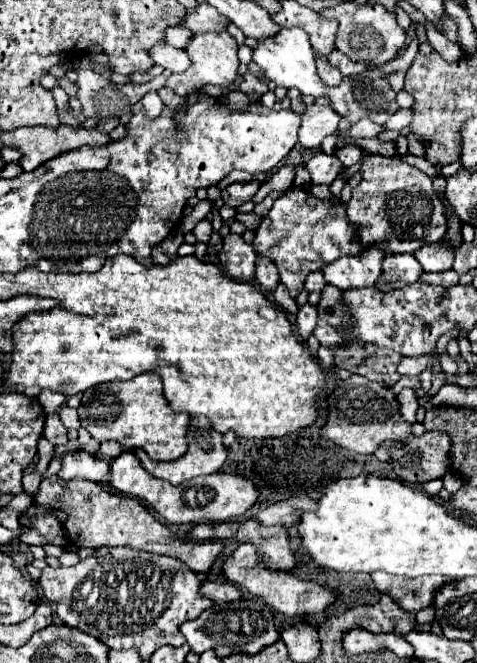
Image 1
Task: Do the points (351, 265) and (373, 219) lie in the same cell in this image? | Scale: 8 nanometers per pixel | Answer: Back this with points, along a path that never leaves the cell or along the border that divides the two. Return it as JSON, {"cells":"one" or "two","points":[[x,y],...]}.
{"cells":"two","points":[[369,247],[377,245],[377,248],[379,248],[379,250],[382,250],[386,255]]}

